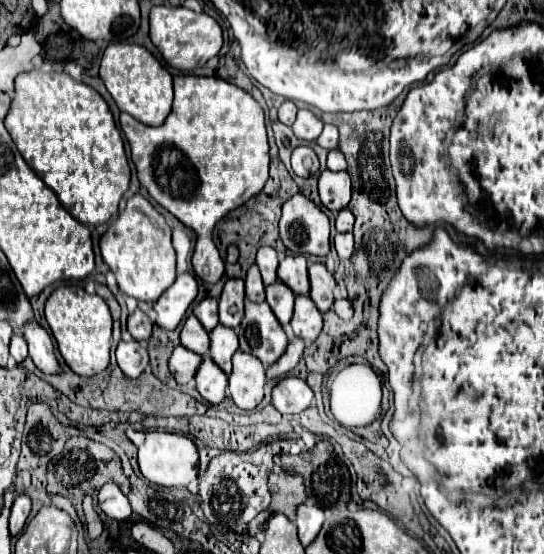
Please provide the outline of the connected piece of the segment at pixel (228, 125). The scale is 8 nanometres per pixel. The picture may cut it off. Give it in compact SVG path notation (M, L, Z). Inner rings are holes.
M176 75L174 91L174 107L160 127L148 127L128 113L120 115L120 127L130 143L132 161L138 169L138 179L148 189L150 197L196 233L196 247L192 257L196 275L208 283L216 283L224 275L224 261L212 241L214 225L228 211L244 205L250 197L258 195L268 181L270 155L264 111L250 93L218 77Z

